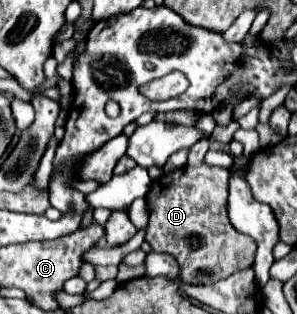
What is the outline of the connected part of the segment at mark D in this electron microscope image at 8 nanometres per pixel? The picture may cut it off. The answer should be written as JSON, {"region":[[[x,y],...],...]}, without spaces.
{"region":[[[194,144],[186,166],[154,180],[146,196],[150,208],[148,244],[154,252],[172,254],[178,260],[186,284],[212,284],[254,262],[252,238],[238,234],[226,218],[230,172],[204,164],[206,152],[208,144]]]}

